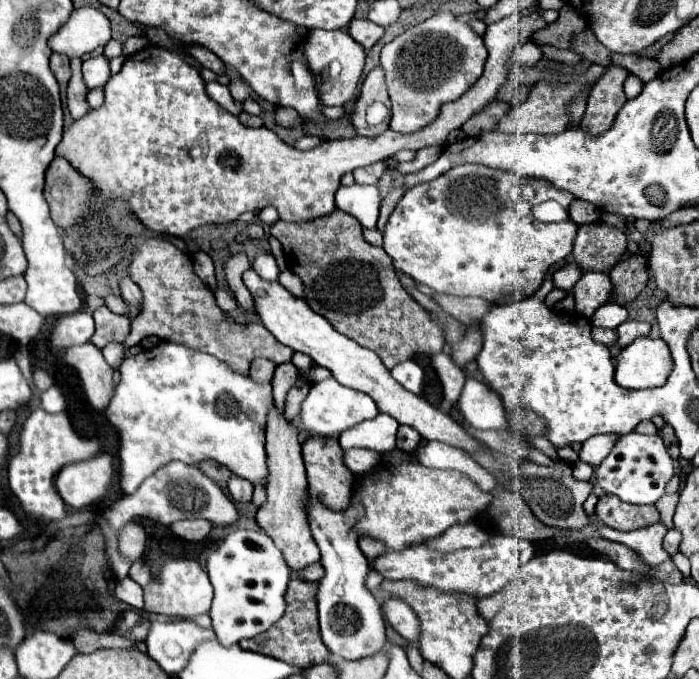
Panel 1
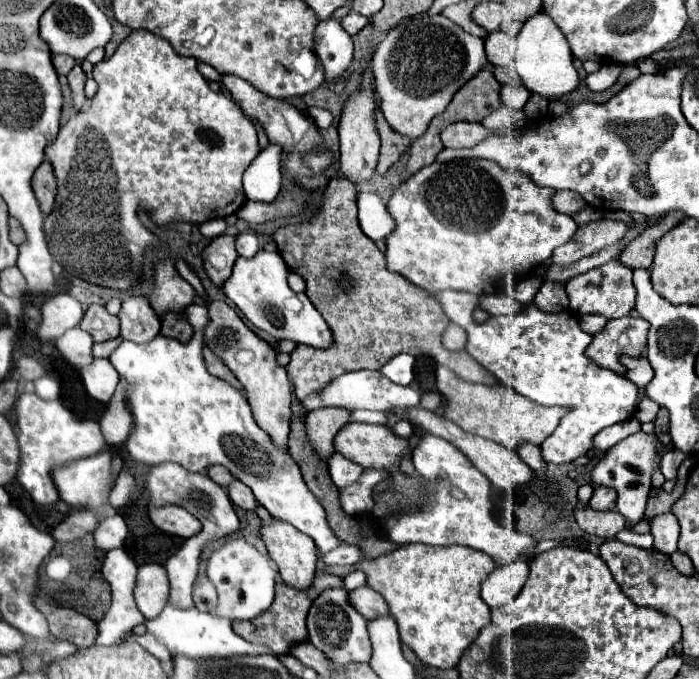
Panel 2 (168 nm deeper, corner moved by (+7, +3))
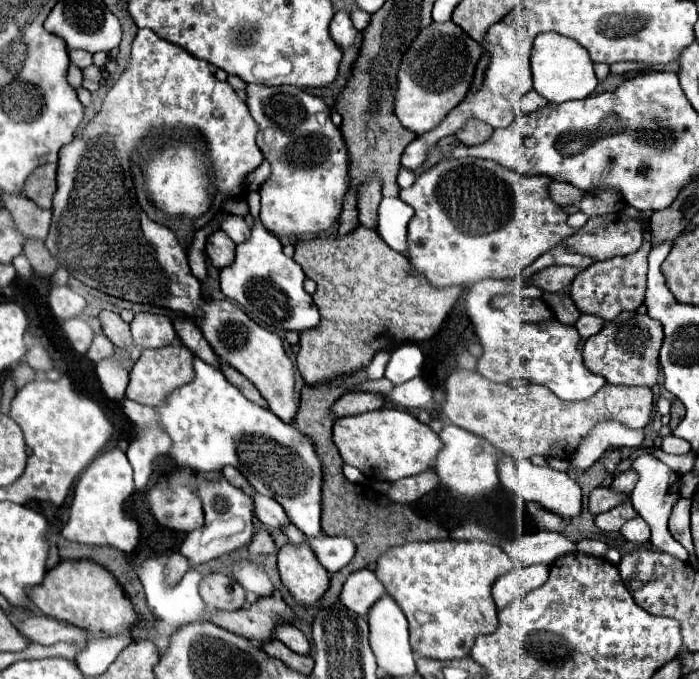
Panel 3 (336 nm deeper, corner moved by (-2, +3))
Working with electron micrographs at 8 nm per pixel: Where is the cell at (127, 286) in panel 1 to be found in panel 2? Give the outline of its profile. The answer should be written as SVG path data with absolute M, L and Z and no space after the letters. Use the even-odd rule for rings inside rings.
M131 295L123 299L123 307L119 311L121 319L121 337L135 343L147 343L149 339L159 335L157 315L151 309L149 301L141 295Z

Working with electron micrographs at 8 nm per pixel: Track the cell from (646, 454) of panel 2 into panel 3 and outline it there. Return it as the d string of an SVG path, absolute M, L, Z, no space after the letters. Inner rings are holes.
M634 517L630 519L628 523L624 523L624 527L620 529L622 535L636 543L636 545L648 545L648 539L650 539L650 527L644 523L642 517Z

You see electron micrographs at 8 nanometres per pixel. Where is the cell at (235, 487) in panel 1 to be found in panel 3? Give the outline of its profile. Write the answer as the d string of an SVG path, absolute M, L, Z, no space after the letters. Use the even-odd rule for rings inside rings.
M256 493L252 499L254 499L254 505L256 505L256 517L266 527L280 531L284 525L290 523L290 519L288 519L288 515L286 515L286 511L282 509L280 503L276 503L270 497L264 497L260 493Z

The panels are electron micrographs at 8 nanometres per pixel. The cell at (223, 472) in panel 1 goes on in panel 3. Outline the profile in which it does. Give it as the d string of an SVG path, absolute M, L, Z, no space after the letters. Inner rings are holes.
M224 467L222 469L222 475L234 485L234 487L240 487L240 489L248 489L248 481L244 479L244 475L236 469L236 467Z

